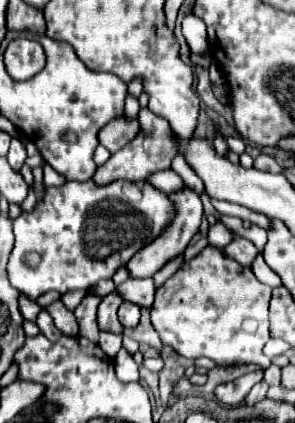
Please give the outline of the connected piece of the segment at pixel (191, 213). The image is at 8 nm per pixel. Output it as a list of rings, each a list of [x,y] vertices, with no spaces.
[[[184,189],[180,193],[174,193],[174,195],[170,195],[170,199],[174,199],[174,205],[178,207],[178,215],[176,215],[174,223],[154,243],[150,243],[150,247],[144,247],[142,251],[138,251],[138,255],[134,255],[134,259],[130,259],[130,263],[126,265],[126,269],[128,269],[128,273],[130,273],[132,279],[148,279],[156,271],[160,271],[168,261],[172,261],[174,257],[182,255],[184,249],[188,247],[190,239],[194,237],[194,233],[200,227],[200,221],[204,217],[202,201],[200,201],[200,197],[192,189]]]

